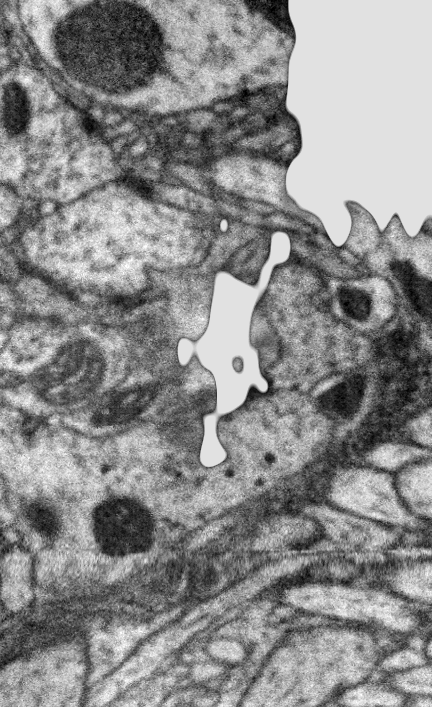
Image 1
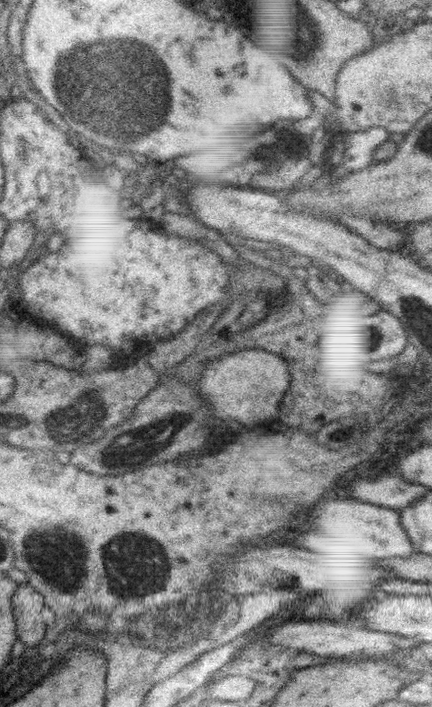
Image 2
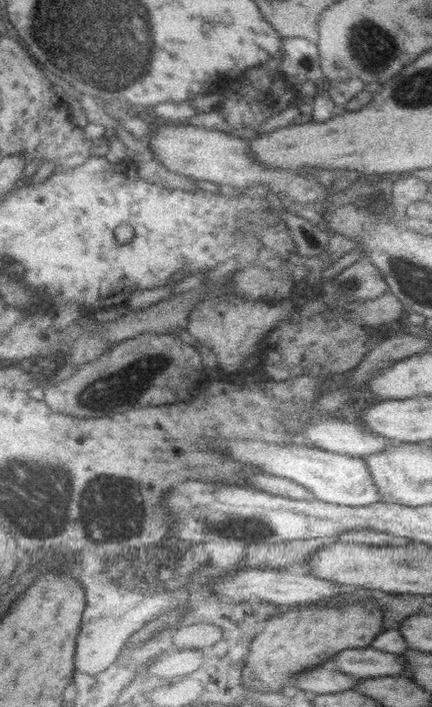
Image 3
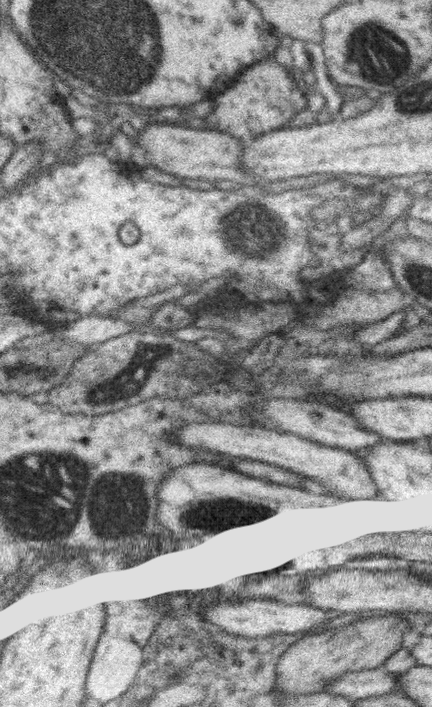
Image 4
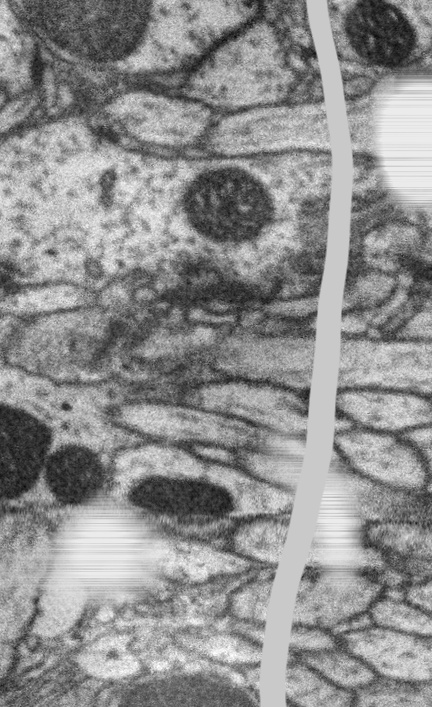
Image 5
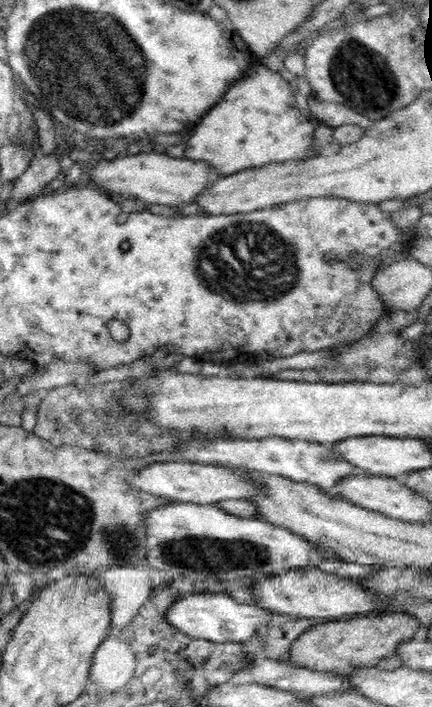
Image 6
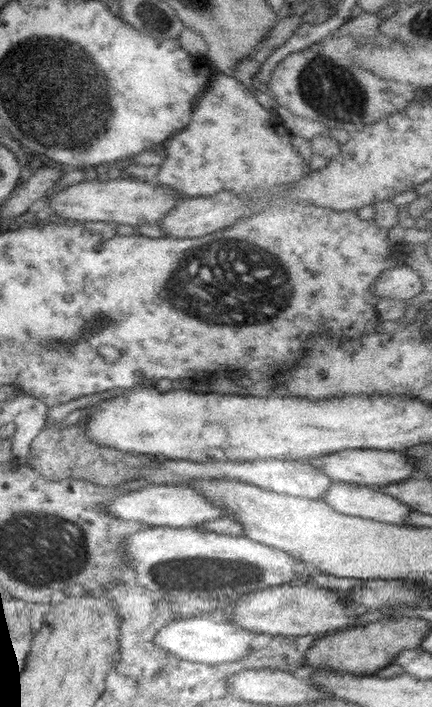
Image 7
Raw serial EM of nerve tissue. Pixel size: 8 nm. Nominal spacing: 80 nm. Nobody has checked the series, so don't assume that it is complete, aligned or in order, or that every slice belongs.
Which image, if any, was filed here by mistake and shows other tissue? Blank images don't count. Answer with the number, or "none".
none

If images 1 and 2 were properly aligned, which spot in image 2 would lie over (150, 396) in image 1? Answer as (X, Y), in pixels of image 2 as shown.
(161, 437)

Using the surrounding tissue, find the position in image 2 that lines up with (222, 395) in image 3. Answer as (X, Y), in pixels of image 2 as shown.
(244, 448)

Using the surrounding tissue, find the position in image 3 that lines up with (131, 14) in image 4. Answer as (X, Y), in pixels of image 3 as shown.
(125, 10)

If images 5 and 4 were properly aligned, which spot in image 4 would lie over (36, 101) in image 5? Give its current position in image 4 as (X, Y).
(51, 137)

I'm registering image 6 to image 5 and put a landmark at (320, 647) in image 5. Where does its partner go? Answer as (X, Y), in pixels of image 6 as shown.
(355, 695)

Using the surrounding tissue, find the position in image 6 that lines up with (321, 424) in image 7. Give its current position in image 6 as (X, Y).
(328, 411)

